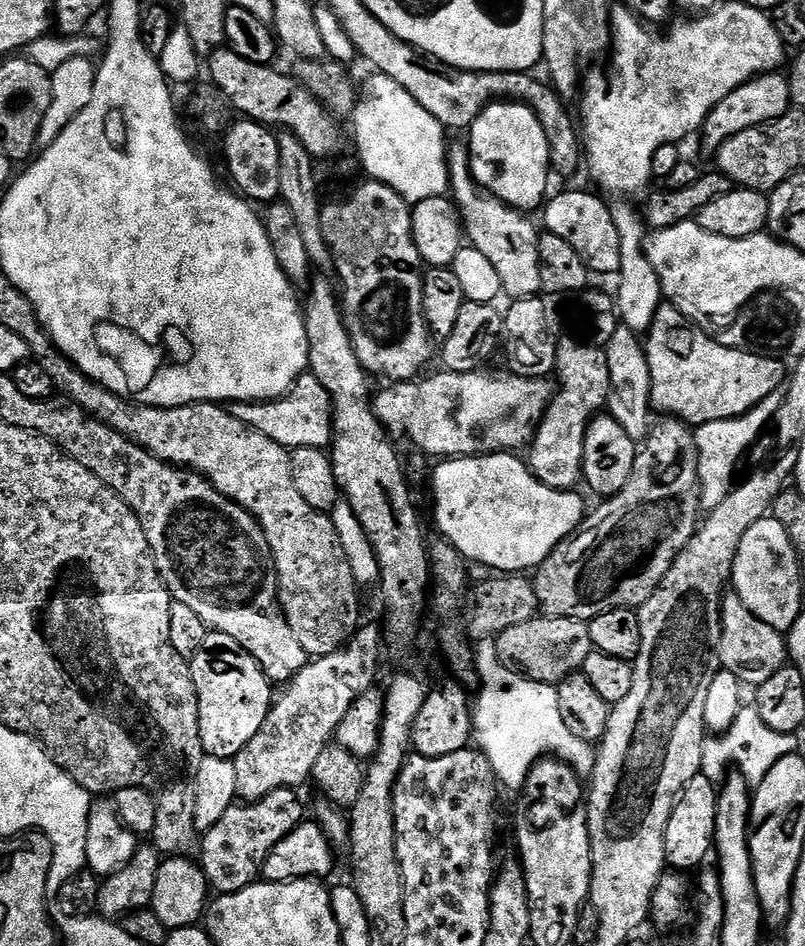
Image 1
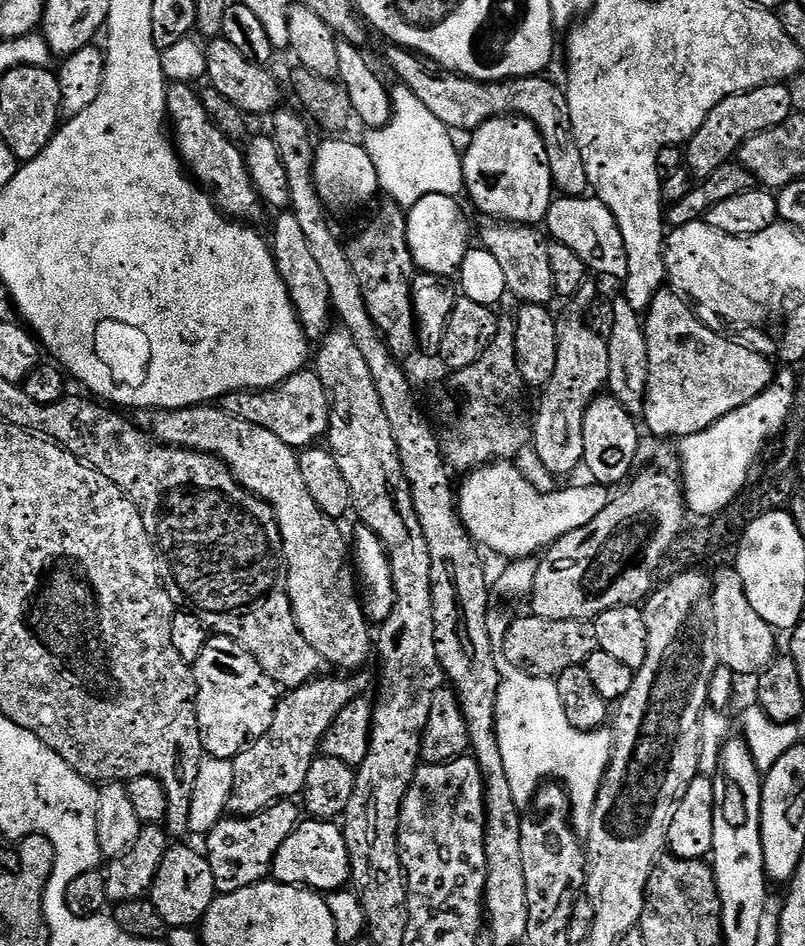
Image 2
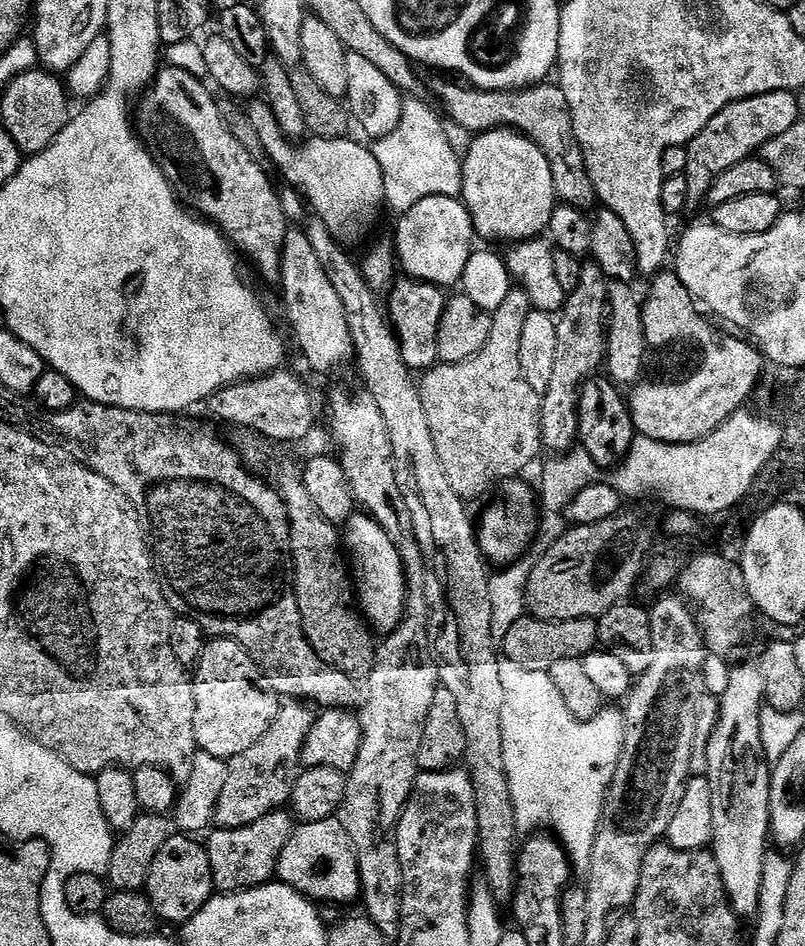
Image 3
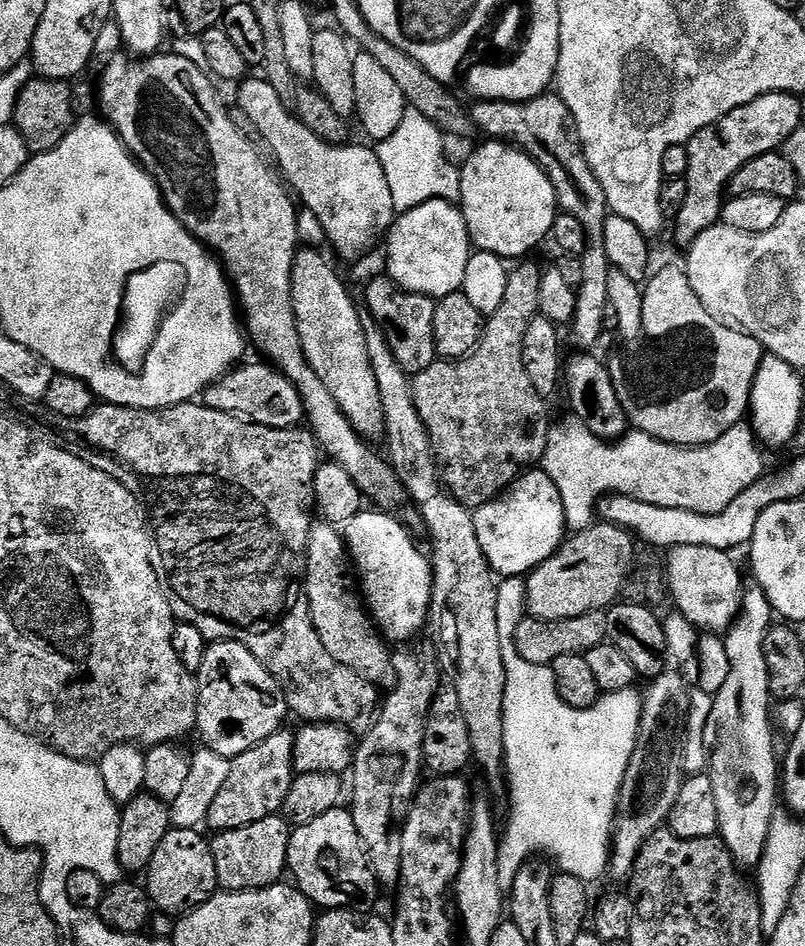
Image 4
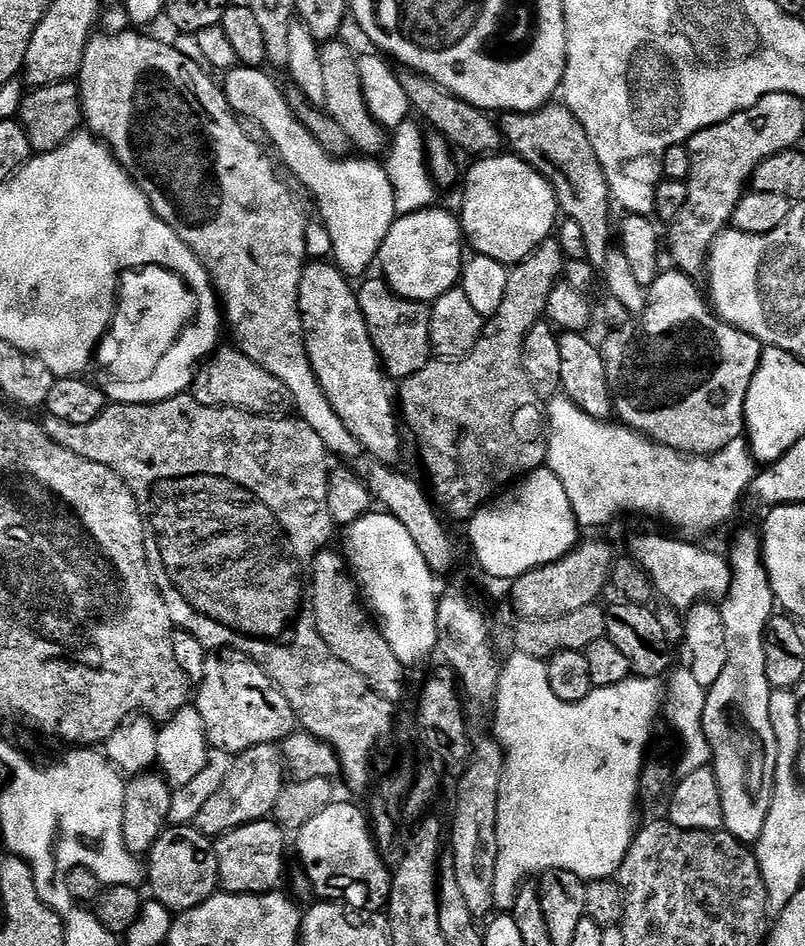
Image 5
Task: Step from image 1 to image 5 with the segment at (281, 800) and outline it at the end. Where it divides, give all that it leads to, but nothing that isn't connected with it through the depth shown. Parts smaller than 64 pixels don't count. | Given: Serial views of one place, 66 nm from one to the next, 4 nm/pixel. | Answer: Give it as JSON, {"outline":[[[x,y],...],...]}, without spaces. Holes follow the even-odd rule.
{"outline":[[[272,818],[238,826],[225,836],[219,837],[215,841],[220,875],[219,887],[233,896],[263,896],[266,892],[277,891],[281,887],[280,879],[284,876],[284,839],[286,839],[284,829]]]}

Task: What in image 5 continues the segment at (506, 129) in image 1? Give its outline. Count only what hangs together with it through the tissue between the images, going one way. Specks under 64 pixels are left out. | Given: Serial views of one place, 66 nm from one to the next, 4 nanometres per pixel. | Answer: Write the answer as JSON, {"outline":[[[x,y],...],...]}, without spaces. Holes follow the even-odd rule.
{"outline":[[[515,154],[504,155],[477,159],[469,172],[467,169],[464,209],[458,212],[458,219],[464,239],[475,255],[515,266],[555,233],[552,231],[556,228],[556,216],[559,217],[561,211],[552,183],[542,173]]]}

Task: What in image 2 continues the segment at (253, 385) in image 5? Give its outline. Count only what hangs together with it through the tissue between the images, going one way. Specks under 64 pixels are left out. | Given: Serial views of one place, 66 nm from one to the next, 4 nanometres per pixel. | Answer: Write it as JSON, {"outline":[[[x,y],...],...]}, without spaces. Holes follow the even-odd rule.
{"outline":[[[314,370],[298,371],[273,388],[228,392],[220,397],[218,404],[226,414],[270,430],[270,434],[282,438],[286,446],[297,450],[313,447],[319,441],[316,439],[328,431],[328,392]]]}

